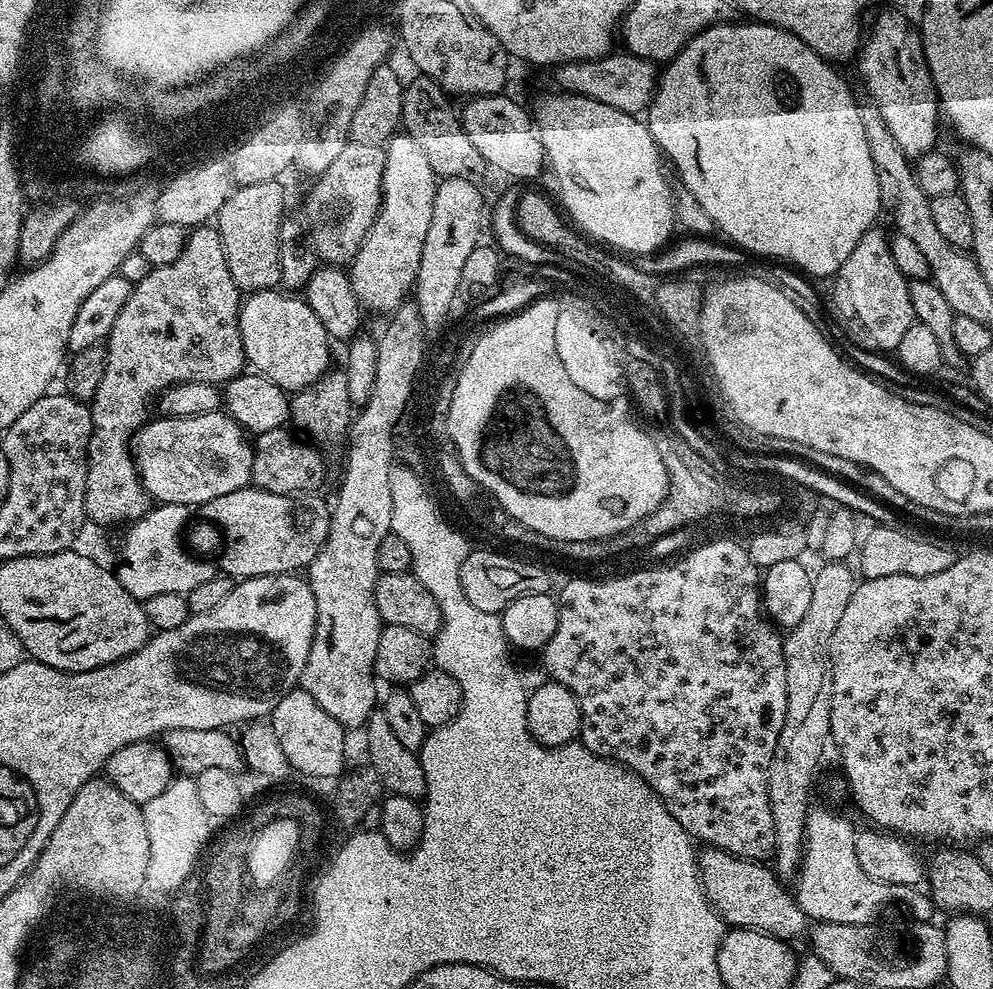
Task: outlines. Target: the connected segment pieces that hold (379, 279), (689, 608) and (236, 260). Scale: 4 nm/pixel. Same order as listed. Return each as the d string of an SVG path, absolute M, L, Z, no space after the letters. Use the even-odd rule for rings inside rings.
M397 134L388 141L384 148L381 206L374 226L370 226L362 246L350 262L352 286L361 309L391 314L409 299L422 262L422 246L430 230L437 183L426 153L414 138Z
M712 540L693 552L688 552L677 564L669 568L640 568L637 572L628 572L625 576L612 576L609 580L572 580L561 592L558 592L560 613L558 614L558 626L550 638L548 645L542 649L544 664L548 667L548 676L558 681L566 690L578 698L578 706L582 714L580 723L579 743L587 746L591 752L598 754L607 760L615 760L624 768L629 768L634 774L638 774L645 782L660 795L660 800L666 806L666 810L676 819L680 825L688 831L693 841L709 848L721 848L732 856L741 856L744 860L768 862L773 859L776 847L774 846L774 814L770 814L770 794L768 793L768 771L770 762L774 758L774 750L778 746L778 734L782 734L782 722L786 718L786 662L784 661L784 636L781 629L766 615L762 607L762 572L750 558L747 547L736 540Z
M280 180L239 185L229 194L222 210L214 218L214 227L220 234L230 278L234 278L236 287L240 289L241 293L266 292L275 289L280 284L278 250L282 239L280 223L284 220L284 188L282 185Z

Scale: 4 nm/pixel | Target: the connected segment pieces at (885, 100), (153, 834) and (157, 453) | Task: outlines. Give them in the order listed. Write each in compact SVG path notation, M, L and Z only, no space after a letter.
M880 12L876 21L867 29L862 40L862 47L858 53L860 60L860 76L864 79L864 88L868 91L871 103L882 114L882 122L890 134L897 139L898 146L909 158L919 158L937 147L936 131L942 122L942 112L938 107L936 89L932 87L932 75L928 69L928 57L924 54L924 41L920 29L915 23L908 24L908 20L900 12Z
M176 778L151 802L143 805L143 831L150 838L150 850L153 851L153 865L150 867L151 881L156 888L175 887L184 879L185 872L191 868L191 857L196 848L207 844L213 835L213 821L202 810L202 801L198 798L196 781L192 778Z
M223 411L190 418L152 418L134 437L134 459L140 480L149 497L162 504L202 506L222 494L249 487L253 451L249 433Z

